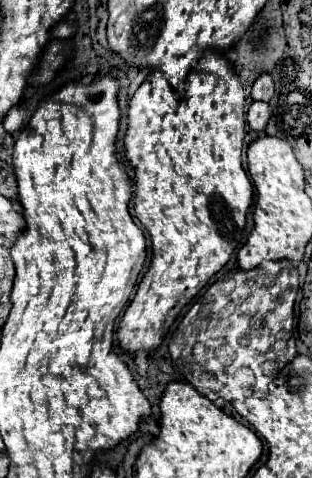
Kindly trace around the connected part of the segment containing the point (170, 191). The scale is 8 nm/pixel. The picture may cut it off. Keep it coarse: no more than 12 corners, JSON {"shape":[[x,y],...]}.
{"shape":[[152,72],[124,152],[150,268],[118,324],[158,350],[242,244],[244,88]]}

